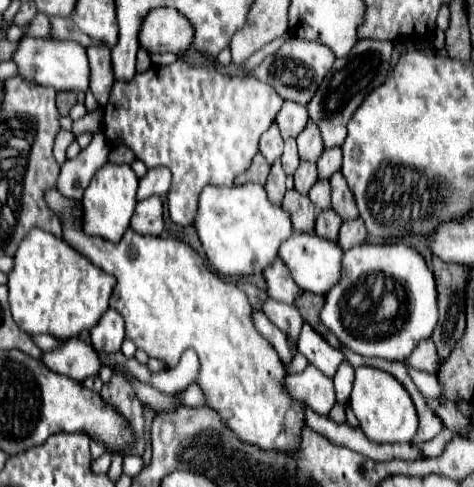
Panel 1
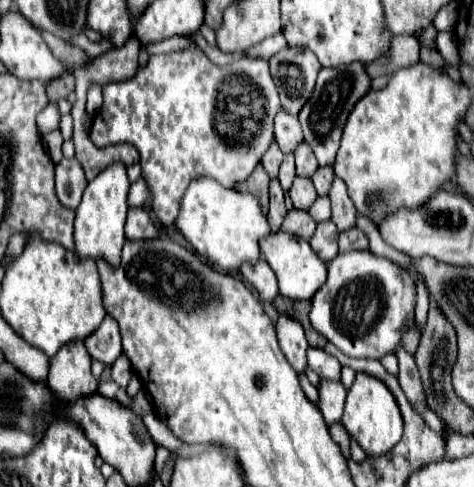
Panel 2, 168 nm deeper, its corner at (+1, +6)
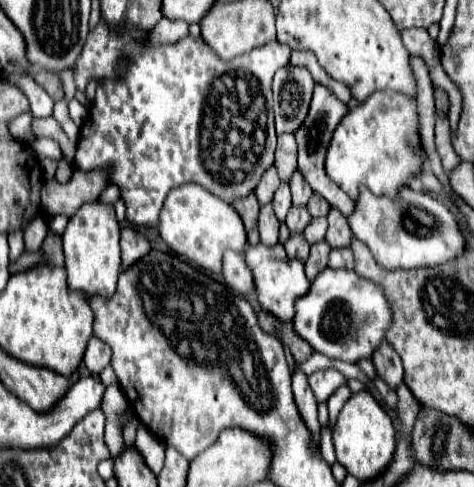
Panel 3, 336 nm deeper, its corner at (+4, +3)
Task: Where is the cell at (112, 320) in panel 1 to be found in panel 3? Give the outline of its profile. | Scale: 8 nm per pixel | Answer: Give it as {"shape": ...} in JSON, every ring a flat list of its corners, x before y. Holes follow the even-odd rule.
{"shape":[[91,337,85,357,83,357,83,363,87,365,89,373,99,375,101,369,105,369,109,365,109,361,111,361,111,349,105,343,101,343,101,339]]}

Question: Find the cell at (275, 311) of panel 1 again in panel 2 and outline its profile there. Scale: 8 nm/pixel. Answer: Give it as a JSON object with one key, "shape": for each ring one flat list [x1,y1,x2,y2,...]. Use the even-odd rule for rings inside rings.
{"shape":[[278,316,274,328,286,360,292,364,296,372,304,372,308,340,302,332,302,324,298,324,298,320,286,320,286,316]]}

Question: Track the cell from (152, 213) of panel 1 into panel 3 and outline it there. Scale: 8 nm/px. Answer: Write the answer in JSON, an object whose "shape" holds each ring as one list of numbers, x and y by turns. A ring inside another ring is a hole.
{"shape":[[125,227,121,231,121,261,123,261,121,267,123,267,123,271,127,271,127,267,131,267,135,261,139,261,143,255,147,255,149,249,151,247,141,233,133,231,131,227]]}

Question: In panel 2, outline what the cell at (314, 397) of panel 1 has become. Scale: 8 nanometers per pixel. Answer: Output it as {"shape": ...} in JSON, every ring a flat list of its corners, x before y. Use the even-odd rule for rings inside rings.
{"shape":[[320,380,320,388,318,388,318,396,320,396,320,410,324,414,324,420,330,424,338,422,342,418,344,412,344,404,346,404,346,388,342,386,342,382,334,382,334,380]]}

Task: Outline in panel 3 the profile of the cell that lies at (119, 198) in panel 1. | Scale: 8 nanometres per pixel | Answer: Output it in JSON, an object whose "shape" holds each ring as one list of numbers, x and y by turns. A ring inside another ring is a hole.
{"shape":[[99,201,83,205,71,219,63,233,63,255,67,269,67,285,71,291,81,291,87,299,93,295,109,299,115,293,117,277,121,273,119,257,119,225,113,205,101,205]]}

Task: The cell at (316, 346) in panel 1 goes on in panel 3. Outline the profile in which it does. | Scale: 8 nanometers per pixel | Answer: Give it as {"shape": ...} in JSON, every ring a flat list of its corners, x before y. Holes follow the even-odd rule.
{"shape":[[325,369,309,375,309,387,317,403,327,401,335,393,335,389,339,389,341,385,345,385,345,379,343,375,339,375,339,371,333,371,333,369]]}

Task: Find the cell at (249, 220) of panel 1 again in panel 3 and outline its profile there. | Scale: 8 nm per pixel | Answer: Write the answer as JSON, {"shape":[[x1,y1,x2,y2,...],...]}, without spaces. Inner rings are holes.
{"shape":[[197,183,179,185,169,191,159,215,157,229,169,249,211,273,221,273,223,251,231,249,241,253,247,249,247,233,239,215,231,209,231,205,215,199,215,195,211,195]]}

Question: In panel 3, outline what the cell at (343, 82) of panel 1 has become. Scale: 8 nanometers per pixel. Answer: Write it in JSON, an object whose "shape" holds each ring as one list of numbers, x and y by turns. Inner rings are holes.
{"shape":[[315,85,315,97,311,101,311,109,309,109,309,115,305,119,305,123,297,129,295,133,295,139,297,139,297,145,299,145,299,171,303,175,303,179,311,185,313,193,317,193,319,197,327,199,331,207,339,209,343,215,351,215,351,211,355,209,355,201,345,195,325,173,325,153,327,153,327,147,329,147,329,141,331,141,331,135,335,131,335,127,339,125,339,121,343,119,343,115,347,113,347,107,345,103,341,103,325,85]]}

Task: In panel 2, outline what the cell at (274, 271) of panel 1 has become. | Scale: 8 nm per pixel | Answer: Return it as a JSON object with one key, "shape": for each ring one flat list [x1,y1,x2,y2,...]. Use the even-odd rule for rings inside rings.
{"shape":[[258,260,256,264,242,264,240,266,242,276,256,288,258,296,264,302,272,302,278,294,278,280,274,276,274,270,266,264,266,260]]}

